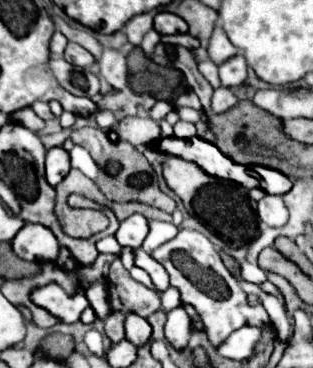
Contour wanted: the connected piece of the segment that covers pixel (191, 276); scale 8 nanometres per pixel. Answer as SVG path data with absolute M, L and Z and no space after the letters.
M183 228L173 240L153 250L151 256L165 266L165 270L171 276L171 286L179 288L181 292L181 300L191 304L197 310L205 326L205 334L209 336L209 342L213 346L221 344L221 340L225 340L231 332L239 330L241 326L267 326L269 324L269 314L263 308L263 304L251 306L247 302L247 294L241 290L233 274L225 268L215 246L201 232Z

